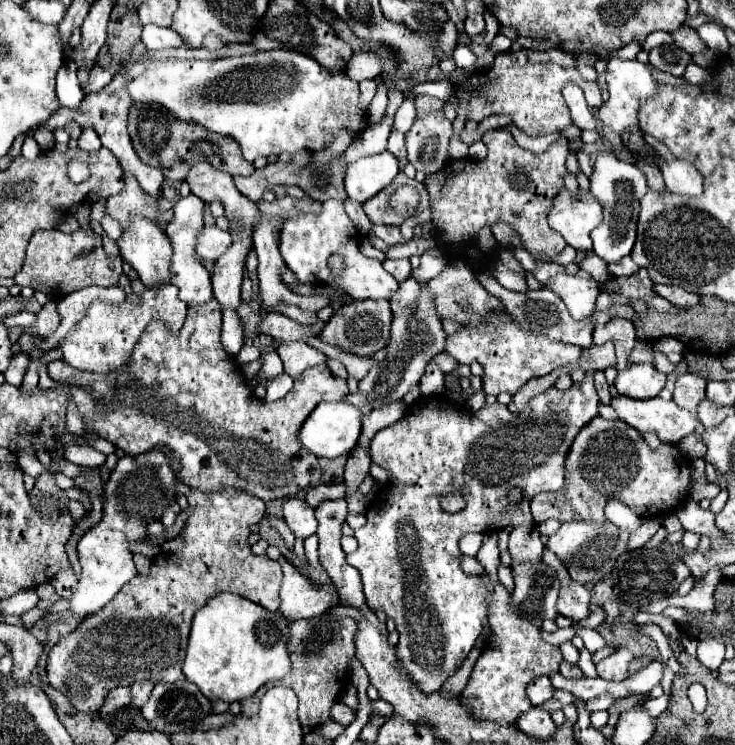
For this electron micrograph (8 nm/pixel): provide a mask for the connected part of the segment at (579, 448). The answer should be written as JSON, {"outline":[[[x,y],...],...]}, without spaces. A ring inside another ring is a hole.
{"outline":[[[596,415],[590,423],[586,423],[570,447],[570,455],[566,457],[566,483],[562,491],[536,495],[532,499],[532,515],[536,523],[546,519],[558,519],[560,523],[580,519],[594,521],[602,519],[606,501],[616,499],[640,517],[658,517],[672,513],[678,507],[690,481],[690,461],[676,445],[662,443],[658,449],[650,449],[640,431],[628,423]]]}

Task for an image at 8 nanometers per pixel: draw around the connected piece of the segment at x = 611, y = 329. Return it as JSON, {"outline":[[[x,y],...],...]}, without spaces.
{"outline":[[[612,319],[610,323],[596,327],[594,343],[596,345],[604,345],[606,341],[616,343],[616,351],[618,351],[616,369],[622,371],[622,367],[628,365],[628,355],[630,355],[634,343],[636,343],[634,323],[630,319]]]}

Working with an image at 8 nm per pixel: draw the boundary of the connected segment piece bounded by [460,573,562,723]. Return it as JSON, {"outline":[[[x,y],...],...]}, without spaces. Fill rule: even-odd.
{"outline":[[[482,573],[482,577],[488,583],[488,589],[492,591],[488,605],[488,621],[496,645],[490,643],[486,651],[482,651],[482,655],[478,657],[474,671],[468,679],[468,685],[460,695],[460,703],[466,707],[468,715],[478,721],[514,723],[518,715],[522,715],[526,709],[532,707],[526,695],[526,685],[534,677],[558,673],[562,653],[556,645],[548,645],[542,641],[538,627],[534,627],[530,621],[518,617],[512,611],[510,593],[502,583],[492,581],[488,573]]]}

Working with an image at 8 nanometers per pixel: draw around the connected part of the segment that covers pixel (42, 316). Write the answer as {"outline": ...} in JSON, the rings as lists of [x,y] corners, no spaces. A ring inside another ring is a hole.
{"outline":[[[48,299],[48,303],[38,313],[38,323],[32,325],[32,327],[24,327],[24,331],[36,333],[40,337],[48,337],[50,333],[54,333],[58,323],[60,323],[60,315],[58,315],[58,309],[56,309],[56,301]]]}

